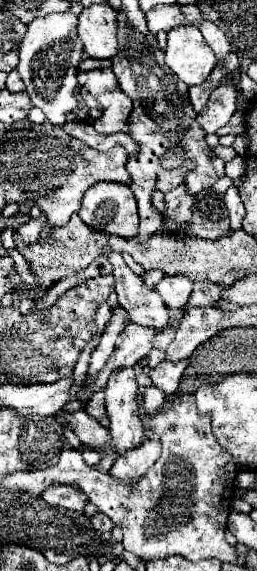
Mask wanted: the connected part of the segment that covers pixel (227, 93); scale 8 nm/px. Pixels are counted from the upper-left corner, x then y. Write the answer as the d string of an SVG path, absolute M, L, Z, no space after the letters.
M229 75L226 77L227 83L219 85L207 103L207 113L199 115L199 123L203 125L203 129L207 133L215 133L219 127L227 125L229 119L233 117L233 113L237 111L237 99L239 99L239 91L237 87L229 81Z

